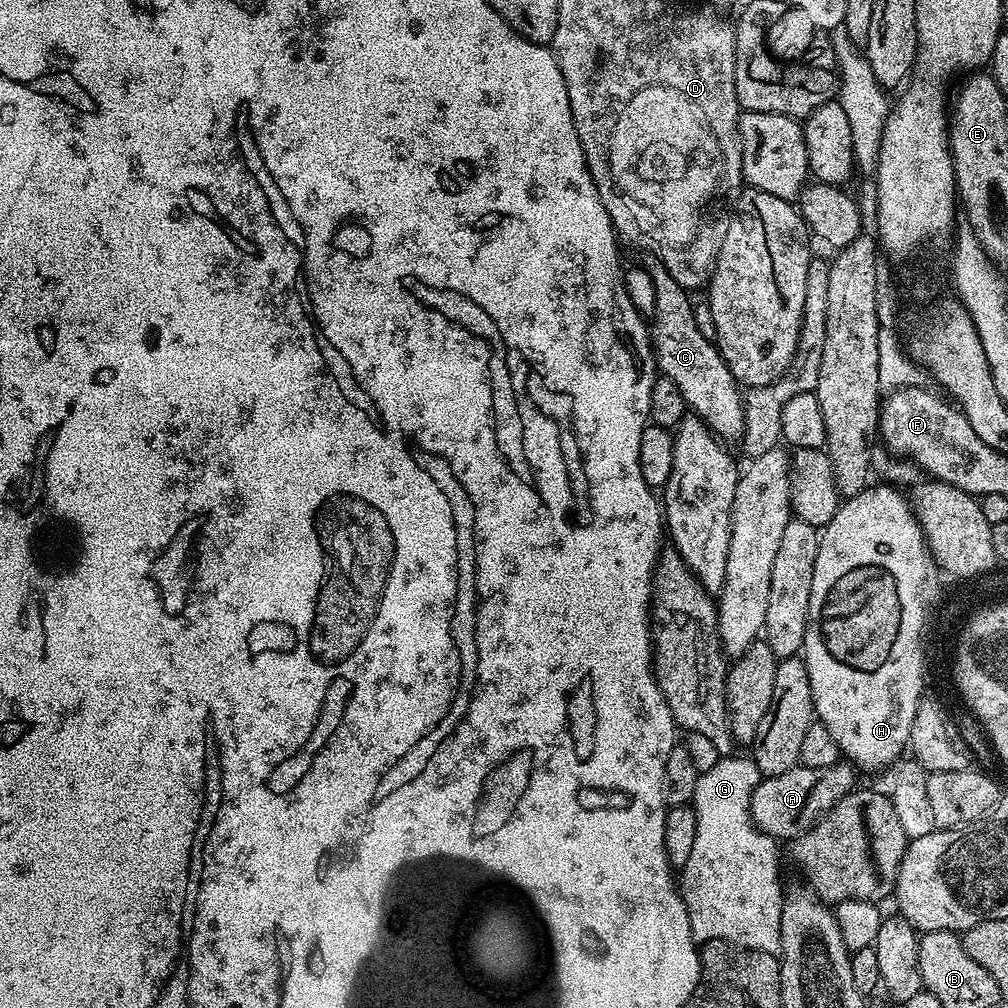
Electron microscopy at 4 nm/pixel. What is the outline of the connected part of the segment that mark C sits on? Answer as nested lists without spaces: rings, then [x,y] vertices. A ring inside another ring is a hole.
[[[663,266],[652,272],[652,284],[656,287],[656,304],[660,307],[660,324],[652,324],[650,335],[652,350],[656,353],[659,375],[670,378],[682,390],[689,409],[721,441],[739,441],[744,435],[744,397],[741,385],[736,383],[730,366],[722,358],[720,349],[709,334],[698,331],[698,309],[692,305],[689,289],[678,286]]]

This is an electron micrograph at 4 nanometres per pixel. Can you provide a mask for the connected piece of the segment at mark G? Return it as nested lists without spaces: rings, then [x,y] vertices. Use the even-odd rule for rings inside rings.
[[[733,754],[717,761],[701,771],[698,786],[694,786],[690,803],[696,811],[698,830],[694,850],[690,850],[690,858],[686,858],[678,876],[680,894],[690,914],[690,930],[697,942],[724,940],[740,948],[776,954],[782,942],[782,906],[786,895],[785,889],[780,889],[778,842],[757,828],[750,814],[752,791],[759,786],[762,777],[758,766],[747,755]]]

